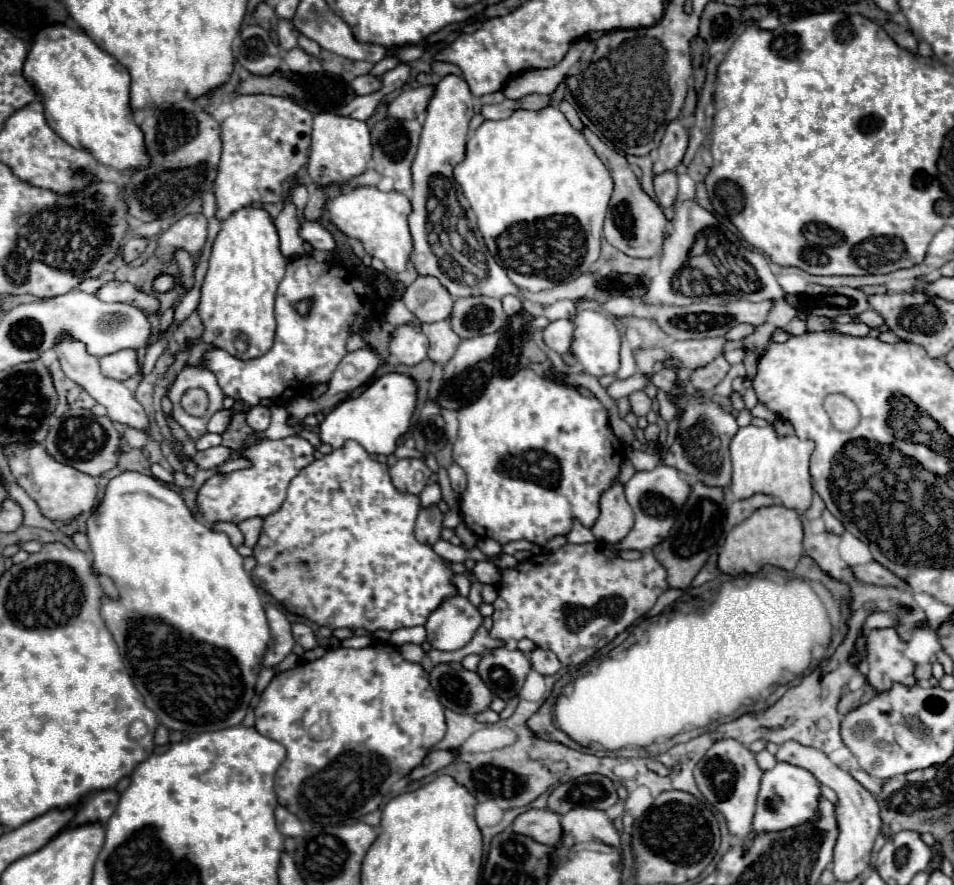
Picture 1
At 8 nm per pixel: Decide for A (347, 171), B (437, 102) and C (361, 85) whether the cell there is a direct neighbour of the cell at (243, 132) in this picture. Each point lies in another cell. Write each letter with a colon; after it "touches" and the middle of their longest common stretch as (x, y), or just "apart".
A: touches (310, 139)
B: apart
C: apart

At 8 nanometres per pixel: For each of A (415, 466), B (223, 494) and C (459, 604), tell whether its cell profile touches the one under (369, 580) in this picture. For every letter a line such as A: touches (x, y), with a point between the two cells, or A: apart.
A: touches (396, 488)
B: touches (288, 487)
C: touches (438, 606)

